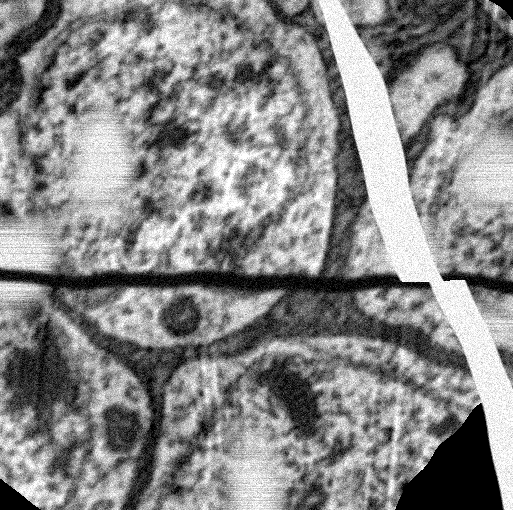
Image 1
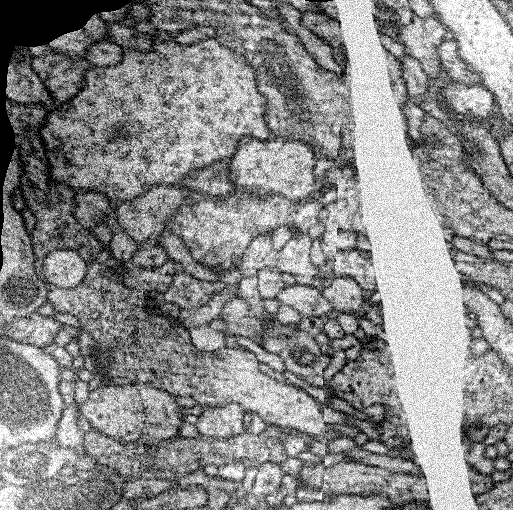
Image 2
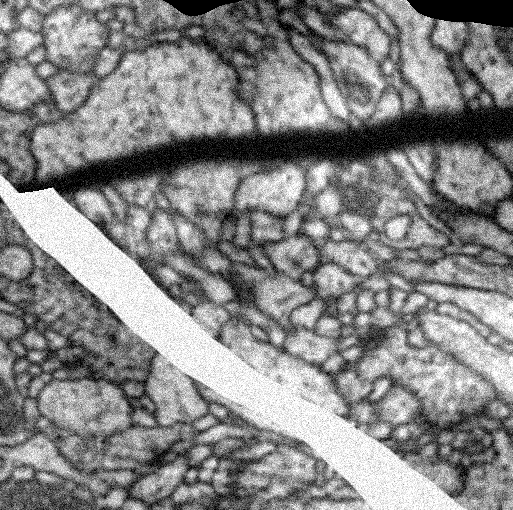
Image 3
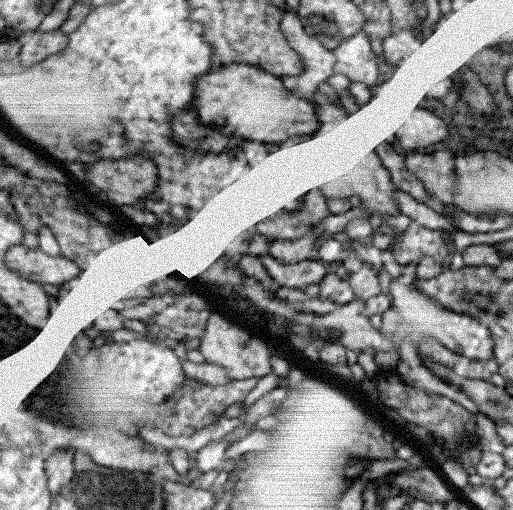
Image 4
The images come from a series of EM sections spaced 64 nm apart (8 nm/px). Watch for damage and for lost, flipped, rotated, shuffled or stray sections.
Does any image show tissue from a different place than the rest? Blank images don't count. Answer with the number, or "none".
1

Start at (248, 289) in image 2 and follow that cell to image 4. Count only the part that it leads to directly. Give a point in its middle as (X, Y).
(260, 245)

